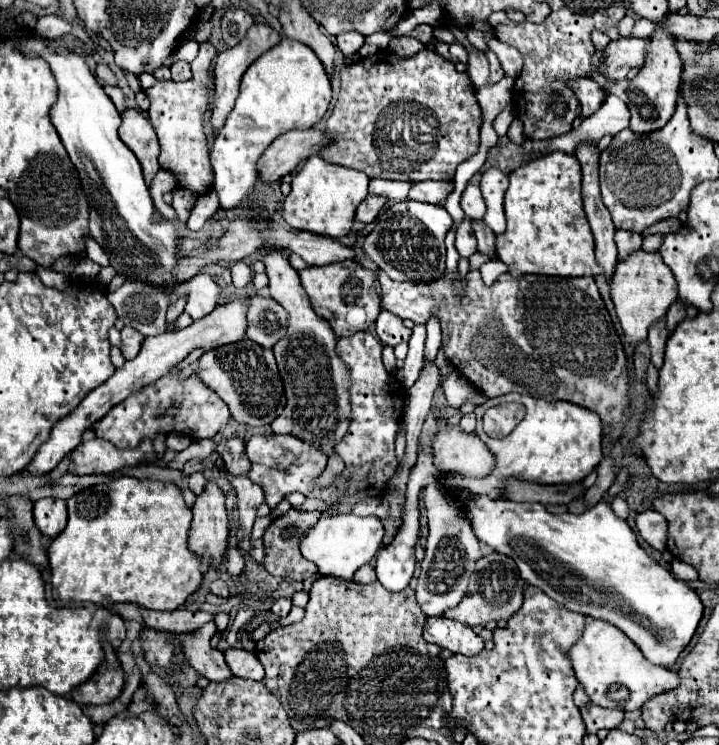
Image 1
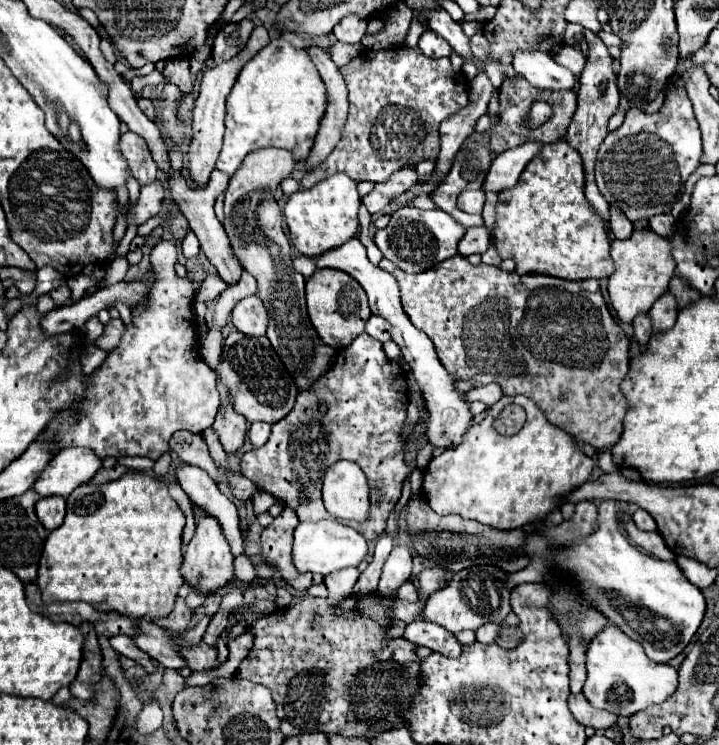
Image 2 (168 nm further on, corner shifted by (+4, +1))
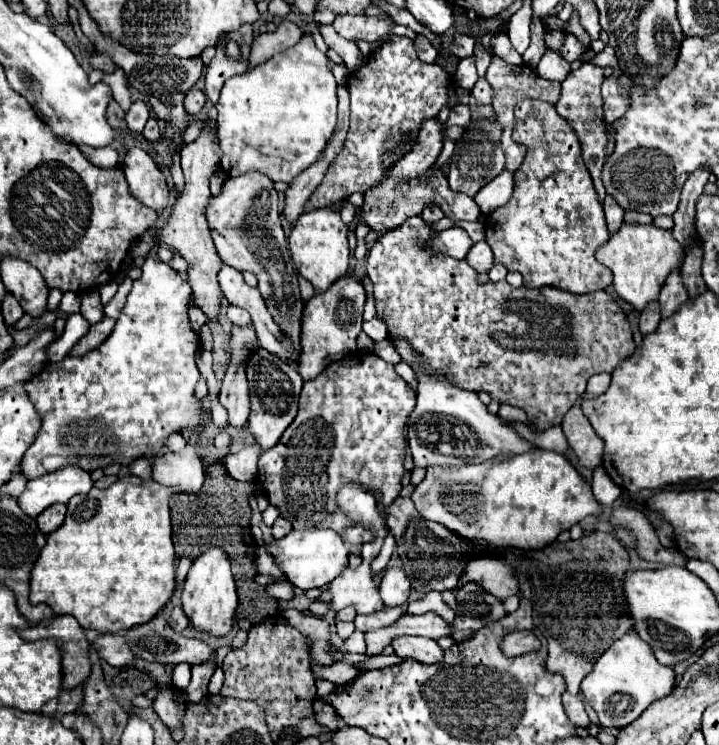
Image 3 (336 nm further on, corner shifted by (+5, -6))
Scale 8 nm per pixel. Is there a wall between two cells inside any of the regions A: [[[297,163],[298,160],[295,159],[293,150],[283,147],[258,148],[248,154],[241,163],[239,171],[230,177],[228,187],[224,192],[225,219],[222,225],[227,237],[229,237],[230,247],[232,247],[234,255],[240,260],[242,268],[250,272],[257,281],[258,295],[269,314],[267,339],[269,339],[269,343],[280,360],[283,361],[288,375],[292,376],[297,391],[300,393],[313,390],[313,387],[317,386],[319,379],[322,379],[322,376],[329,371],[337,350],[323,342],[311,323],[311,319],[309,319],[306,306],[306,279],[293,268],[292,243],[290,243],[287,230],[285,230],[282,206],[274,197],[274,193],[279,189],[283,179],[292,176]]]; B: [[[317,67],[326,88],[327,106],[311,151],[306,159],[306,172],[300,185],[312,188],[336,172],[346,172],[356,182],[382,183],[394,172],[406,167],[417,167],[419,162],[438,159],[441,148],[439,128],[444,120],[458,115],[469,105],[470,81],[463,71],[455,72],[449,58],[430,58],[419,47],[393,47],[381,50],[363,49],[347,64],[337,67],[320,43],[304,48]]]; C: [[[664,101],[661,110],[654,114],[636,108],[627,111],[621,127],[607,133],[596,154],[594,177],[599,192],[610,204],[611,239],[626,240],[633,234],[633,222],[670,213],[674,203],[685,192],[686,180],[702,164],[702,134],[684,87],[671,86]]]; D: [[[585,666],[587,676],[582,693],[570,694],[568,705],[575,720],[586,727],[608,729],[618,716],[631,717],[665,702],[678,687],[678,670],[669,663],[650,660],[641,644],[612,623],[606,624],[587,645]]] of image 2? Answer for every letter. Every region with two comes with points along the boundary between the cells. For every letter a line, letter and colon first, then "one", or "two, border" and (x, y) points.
A: one
B: two, border (339, 67), (347, 90), (346, 119), (338, 141), (326, 158), (307, 171)
C: two, border (610, 207), (617, 207), (631, 223)
D: two, border (582, 692), (592, 706), (611, 711), (617, 716)

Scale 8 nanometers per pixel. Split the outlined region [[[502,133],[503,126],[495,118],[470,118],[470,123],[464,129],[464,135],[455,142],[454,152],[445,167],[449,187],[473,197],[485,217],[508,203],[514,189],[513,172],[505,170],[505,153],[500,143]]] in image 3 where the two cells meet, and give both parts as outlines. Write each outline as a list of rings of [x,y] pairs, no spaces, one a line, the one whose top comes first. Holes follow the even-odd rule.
[[[471,119],[464,129],[464,135],[455,142],[454,152],[445,169],[449,187],[452,190],[474,197],[484,185],[487,185],[505,171],[505,153],[502,150],[500,138],[503,126],[497,119]]]
[[[502,171],[498,177],[492,179],[490,183],[484,185],[476,195],[474,202],[480,208],[481,214],[485,217],[490,216],[498,207],[508,203],[514,189],[513,172]]]

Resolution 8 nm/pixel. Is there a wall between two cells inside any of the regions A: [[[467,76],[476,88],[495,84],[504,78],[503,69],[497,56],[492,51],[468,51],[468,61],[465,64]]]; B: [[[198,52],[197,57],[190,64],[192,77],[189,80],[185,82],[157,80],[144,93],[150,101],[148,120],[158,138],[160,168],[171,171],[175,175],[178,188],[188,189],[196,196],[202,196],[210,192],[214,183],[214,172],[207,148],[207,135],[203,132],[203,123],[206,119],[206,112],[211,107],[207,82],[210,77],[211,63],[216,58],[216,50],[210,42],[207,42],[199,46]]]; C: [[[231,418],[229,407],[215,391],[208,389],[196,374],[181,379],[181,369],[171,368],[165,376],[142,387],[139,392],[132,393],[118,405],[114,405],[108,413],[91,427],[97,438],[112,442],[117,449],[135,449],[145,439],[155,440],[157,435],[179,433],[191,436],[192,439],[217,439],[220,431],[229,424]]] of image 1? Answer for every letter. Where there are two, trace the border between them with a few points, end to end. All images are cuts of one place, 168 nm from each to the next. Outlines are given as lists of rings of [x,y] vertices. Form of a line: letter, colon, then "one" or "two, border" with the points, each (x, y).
A: two, border (485, 53), (489, 63), (490, 83)
B: one
C: one

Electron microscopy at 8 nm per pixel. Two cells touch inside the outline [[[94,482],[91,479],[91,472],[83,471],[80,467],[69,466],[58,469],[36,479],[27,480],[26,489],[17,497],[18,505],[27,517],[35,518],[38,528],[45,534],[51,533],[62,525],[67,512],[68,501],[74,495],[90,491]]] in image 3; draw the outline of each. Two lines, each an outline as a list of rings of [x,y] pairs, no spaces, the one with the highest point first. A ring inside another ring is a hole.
[[[77,466],[63,467],[27,480],[26,489],[16,500],[27,517],[36,518],[43,509],[58,503],[68,504],[74,495],[90,491],[93,485],[91,472]]]
[[[54,504],[43,509],[42,513],[35,518],[38,528],[45,534],[51,533],[62,525],[67,512],[67,504]]]

